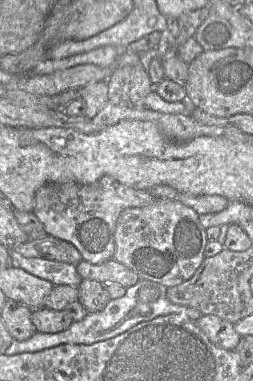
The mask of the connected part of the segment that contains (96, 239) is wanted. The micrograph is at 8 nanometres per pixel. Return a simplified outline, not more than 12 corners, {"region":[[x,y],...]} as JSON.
{"region":[[107,175],[47,183],[33,212],[84,260],[113,258],[120,213],[156,198]]}

